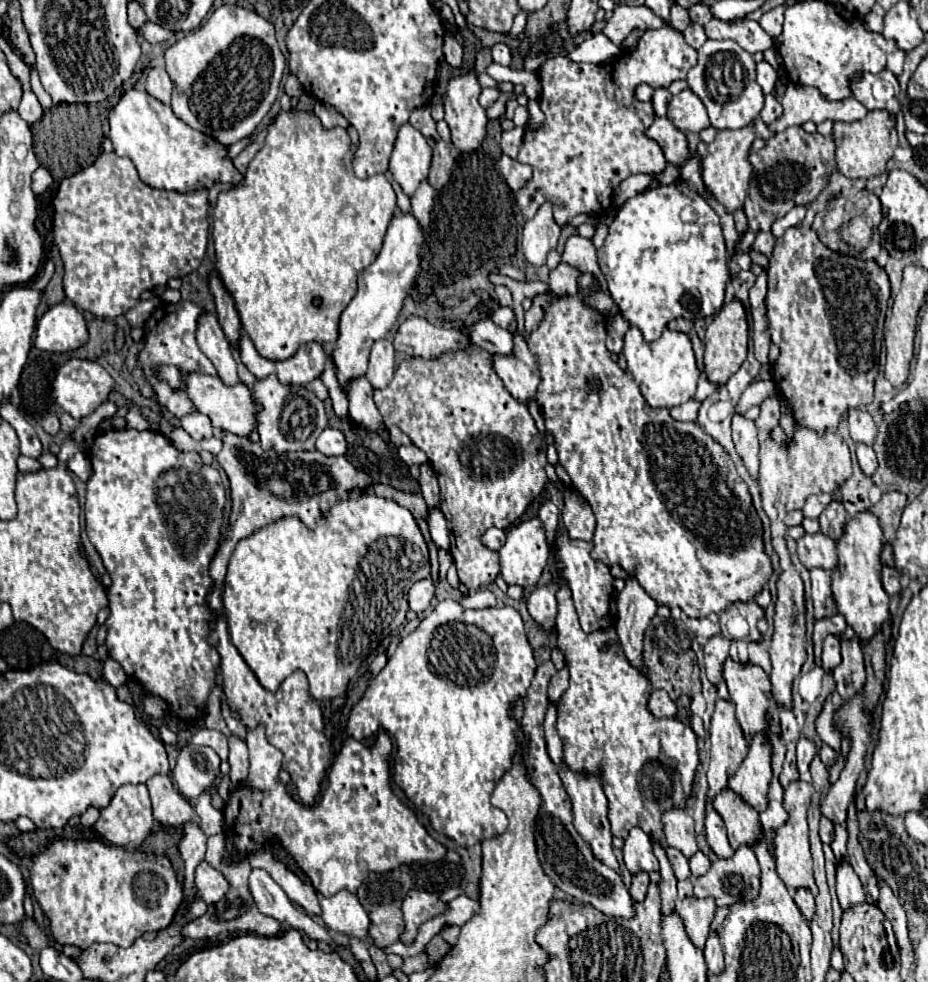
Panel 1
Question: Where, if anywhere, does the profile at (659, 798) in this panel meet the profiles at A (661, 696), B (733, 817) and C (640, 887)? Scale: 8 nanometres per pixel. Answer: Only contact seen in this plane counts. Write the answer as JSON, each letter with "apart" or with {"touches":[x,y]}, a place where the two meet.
{"A":{"touches":[651,711]},"B":"apart","C":"apart"}

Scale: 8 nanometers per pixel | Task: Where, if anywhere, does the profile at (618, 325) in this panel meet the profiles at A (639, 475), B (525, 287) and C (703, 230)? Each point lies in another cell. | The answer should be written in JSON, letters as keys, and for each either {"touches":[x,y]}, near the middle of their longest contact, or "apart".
{"A":{"touches":[606,336]},"B":"apart","C":{"touches":[624,319]}}

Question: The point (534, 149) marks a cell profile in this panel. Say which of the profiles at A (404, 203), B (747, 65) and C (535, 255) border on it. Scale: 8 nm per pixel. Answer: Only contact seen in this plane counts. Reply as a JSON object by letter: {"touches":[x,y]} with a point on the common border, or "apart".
{"A":"apart","B":{"touches":[692,66]},"C":{"touches":[552,213]}}

